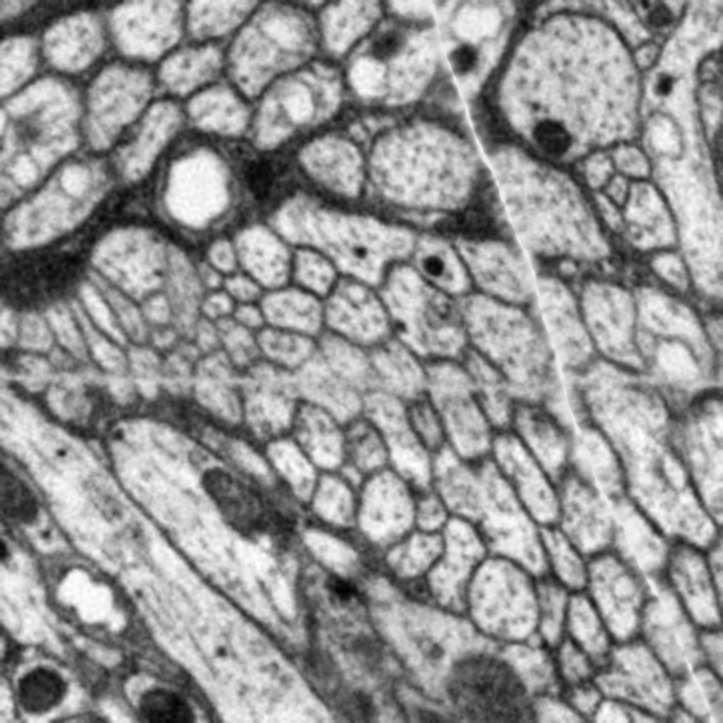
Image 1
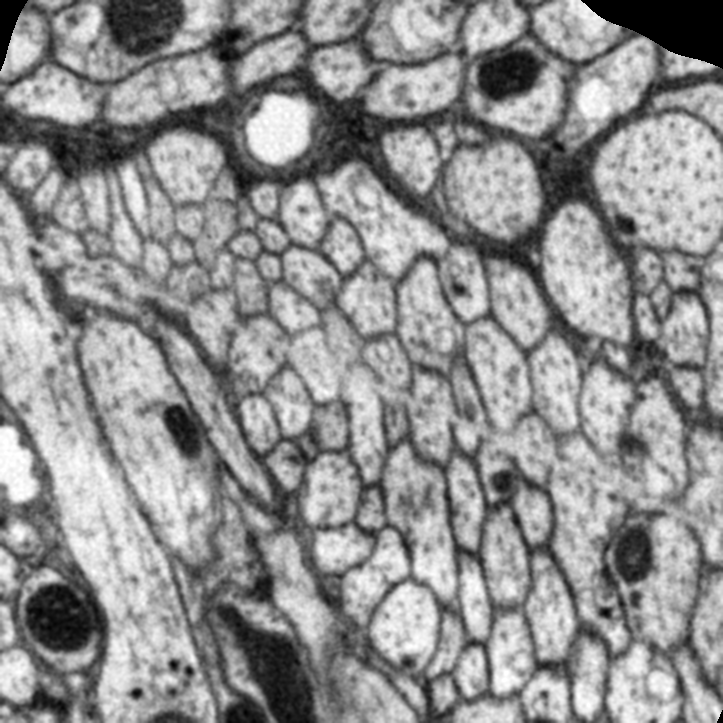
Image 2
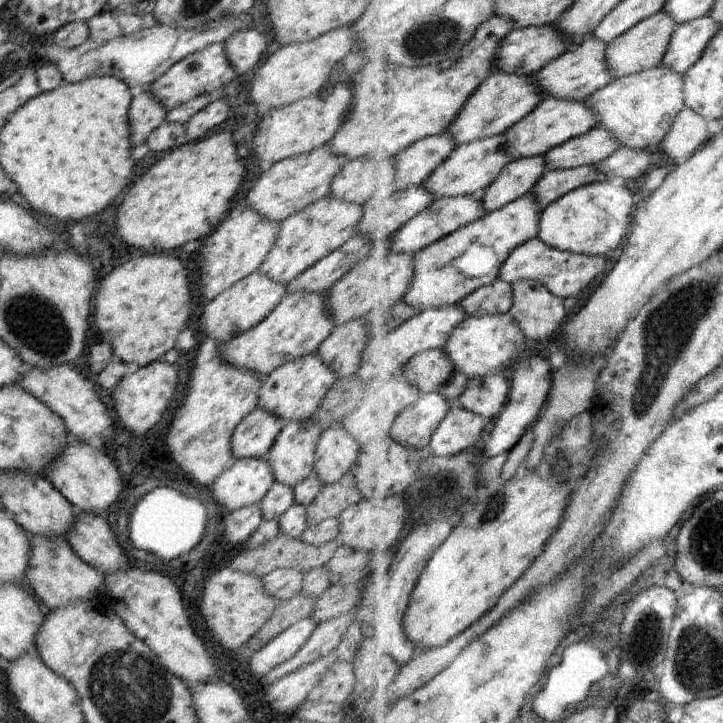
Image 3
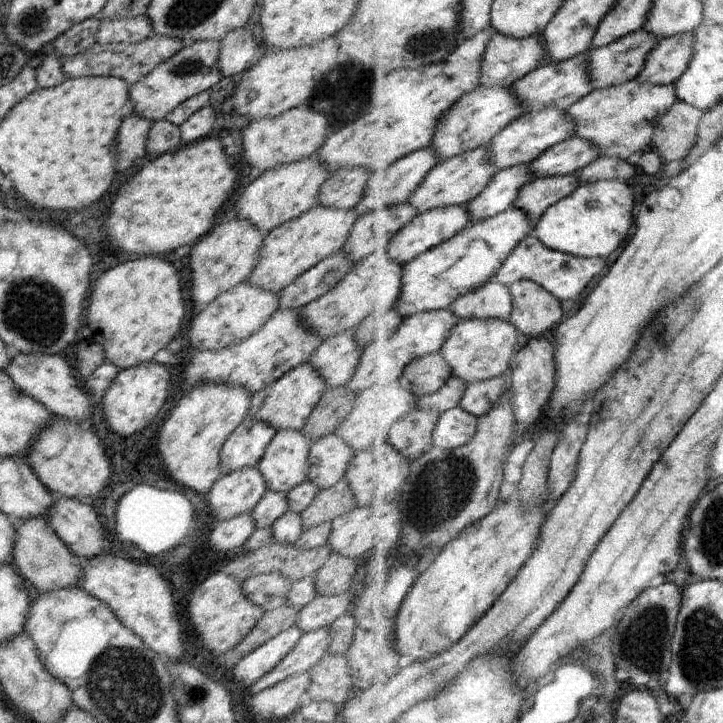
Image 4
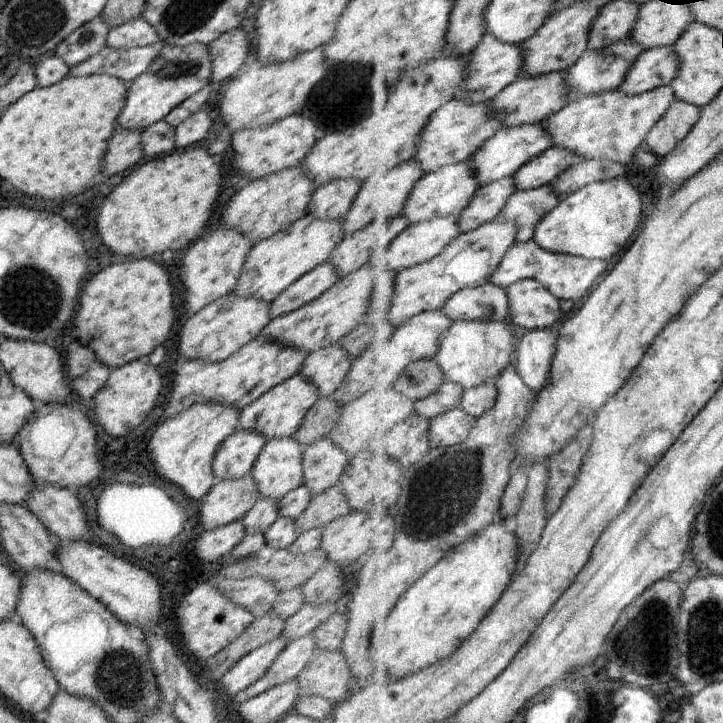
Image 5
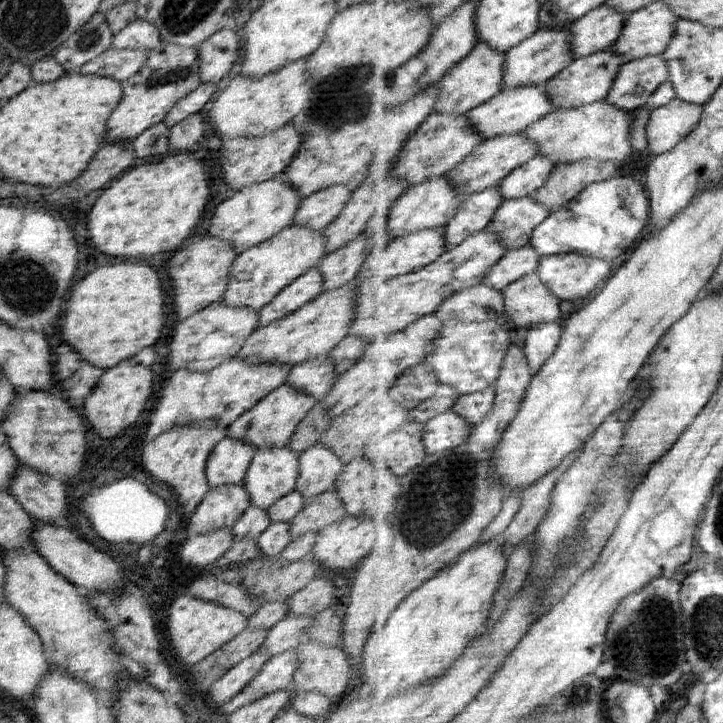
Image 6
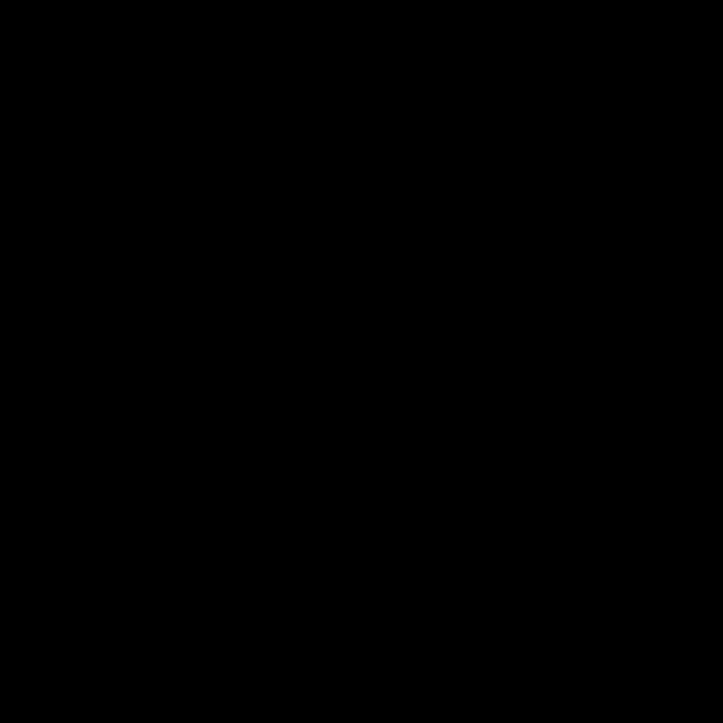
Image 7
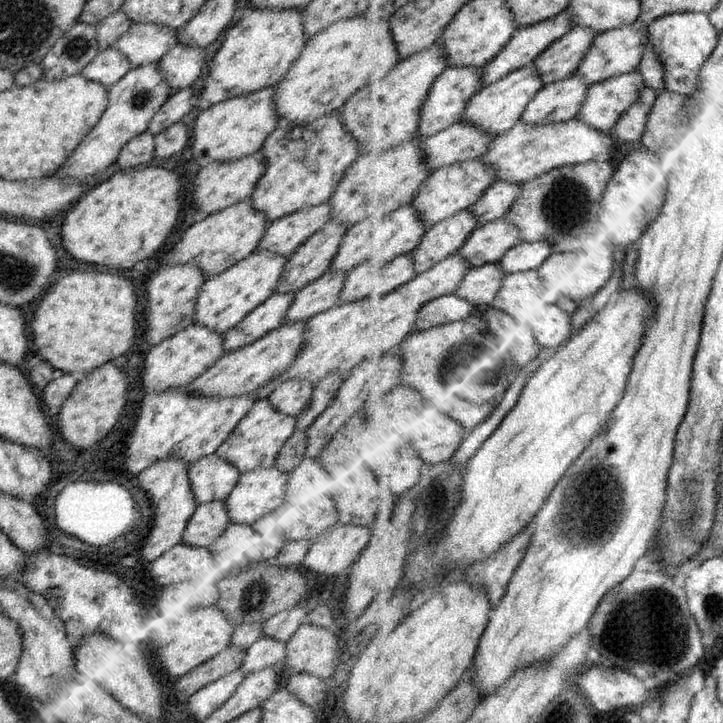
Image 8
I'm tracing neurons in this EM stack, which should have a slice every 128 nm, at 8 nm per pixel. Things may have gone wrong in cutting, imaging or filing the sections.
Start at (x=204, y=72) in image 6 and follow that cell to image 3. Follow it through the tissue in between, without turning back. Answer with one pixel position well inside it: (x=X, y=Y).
(x=245, y=49)

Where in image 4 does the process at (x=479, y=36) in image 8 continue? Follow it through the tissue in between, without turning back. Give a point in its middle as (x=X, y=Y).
(x=528, y=4)

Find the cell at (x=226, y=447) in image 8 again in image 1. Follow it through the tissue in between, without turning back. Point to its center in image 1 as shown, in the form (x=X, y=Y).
(x=353, y=310)

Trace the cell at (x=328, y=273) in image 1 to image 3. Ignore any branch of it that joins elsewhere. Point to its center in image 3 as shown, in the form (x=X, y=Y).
(x=254, y=437)

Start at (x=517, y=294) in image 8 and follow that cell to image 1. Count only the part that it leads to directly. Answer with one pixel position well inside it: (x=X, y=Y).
(x=418, y=554)

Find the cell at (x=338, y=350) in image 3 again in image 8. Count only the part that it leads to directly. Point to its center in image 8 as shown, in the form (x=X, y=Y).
(x=293, y=397)

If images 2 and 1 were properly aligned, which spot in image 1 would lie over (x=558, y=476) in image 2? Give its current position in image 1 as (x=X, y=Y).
(x=583, y=391)

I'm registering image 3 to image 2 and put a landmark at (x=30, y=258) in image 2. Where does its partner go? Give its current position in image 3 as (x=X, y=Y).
(x=394, y=707)

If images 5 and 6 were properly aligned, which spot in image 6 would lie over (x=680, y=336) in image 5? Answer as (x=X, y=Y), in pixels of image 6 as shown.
(x=680, y=336)

